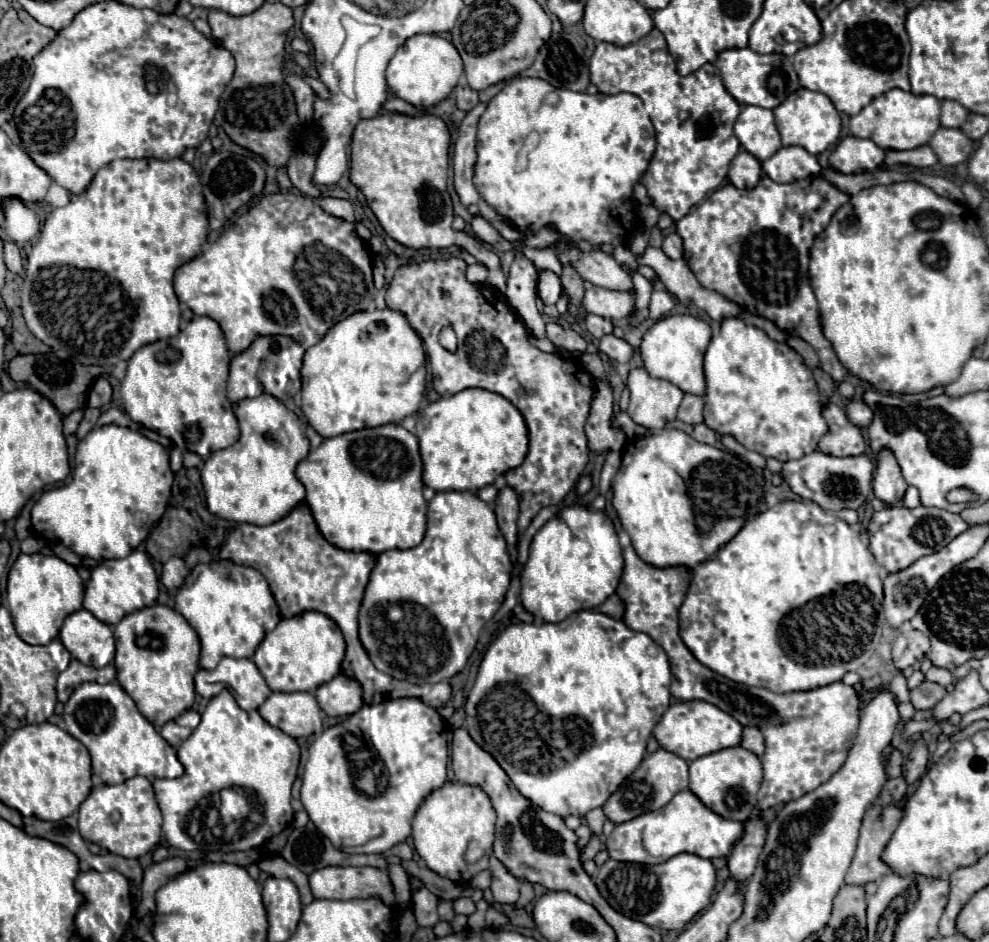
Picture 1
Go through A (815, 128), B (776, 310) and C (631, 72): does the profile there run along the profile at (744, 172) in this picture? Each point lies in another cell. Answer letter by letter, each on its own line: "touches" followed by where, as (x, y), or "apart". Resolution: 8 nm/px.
A: apart
B: touches (745, 188)
C: touches (730, 164)

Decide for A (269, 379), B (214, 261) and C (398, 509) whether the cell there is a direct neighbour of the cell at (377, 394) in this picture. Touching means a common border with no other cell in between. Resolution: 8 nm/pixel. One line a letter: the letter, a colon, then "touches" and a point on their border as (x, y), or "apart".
A: touches (301, 366)
B: touches (336, 323)
C: touches (362, 428)

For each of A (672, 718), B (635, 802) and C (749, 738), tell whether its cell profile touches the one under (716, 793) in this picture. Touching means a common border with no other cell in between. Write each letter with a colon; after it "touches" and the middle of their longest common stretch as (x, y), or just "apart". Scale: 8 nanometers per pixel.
A: touches (714, 751)
B: touches (688, 775)
C: touches (749, 750)

